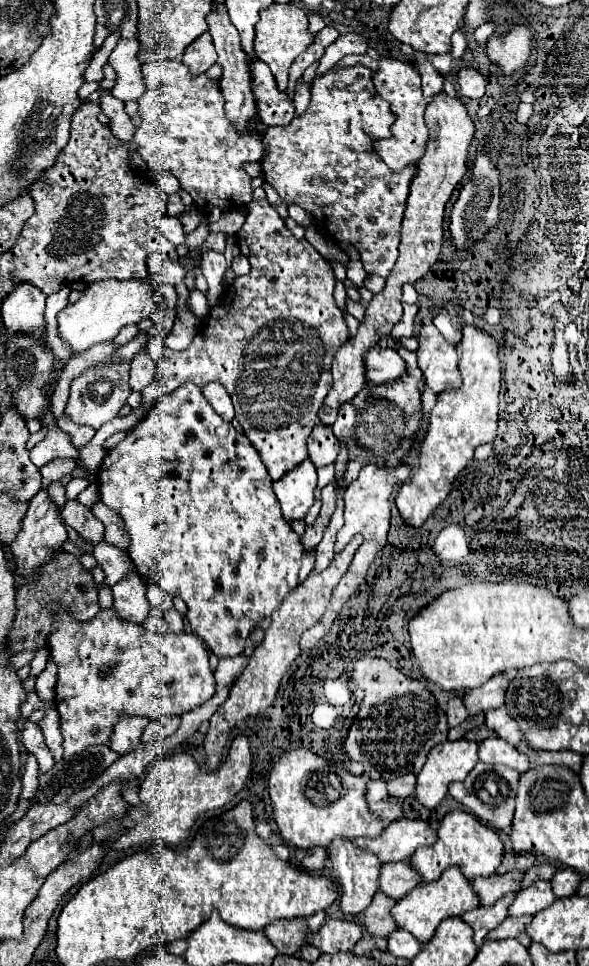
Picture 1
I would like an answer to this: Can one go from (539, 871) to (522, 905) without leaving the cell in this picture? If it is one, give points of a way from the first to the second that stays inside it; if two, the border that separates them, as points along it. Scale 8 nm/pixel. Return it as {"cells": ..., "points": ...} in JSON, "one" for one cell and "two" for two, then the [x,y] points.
{"cells":"two","points":[[521,889],[523,889],[524,887],[529,887],[531,884],[534,884],[539,880],[550,881]]}

